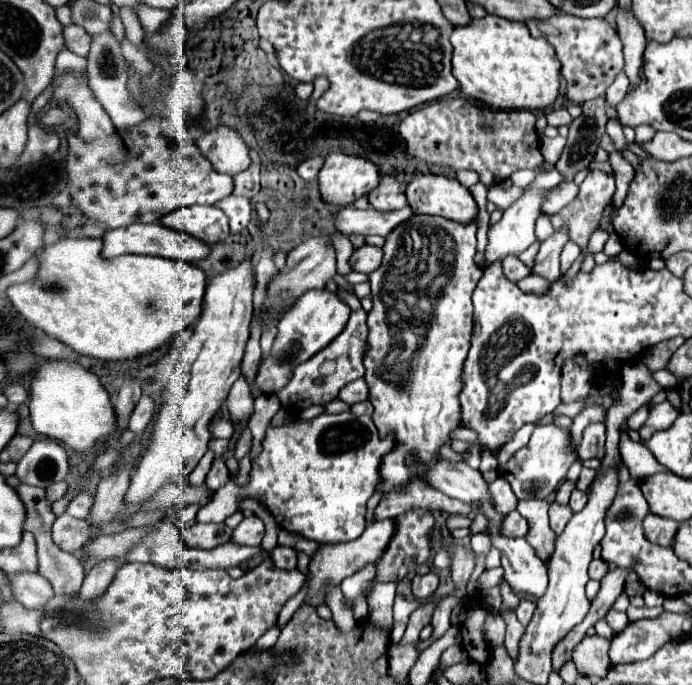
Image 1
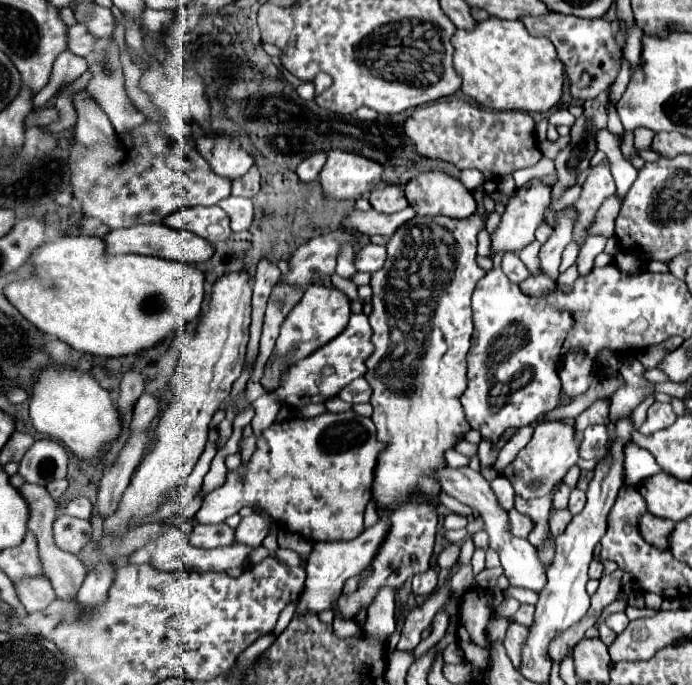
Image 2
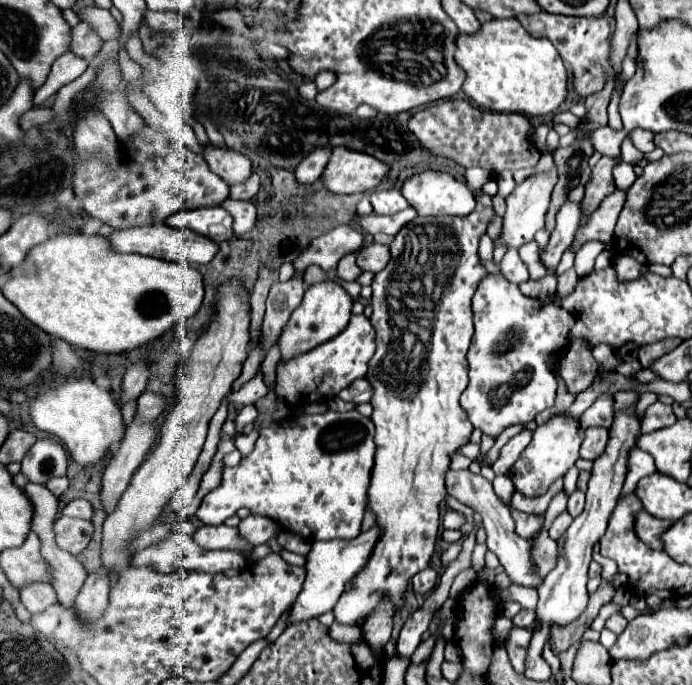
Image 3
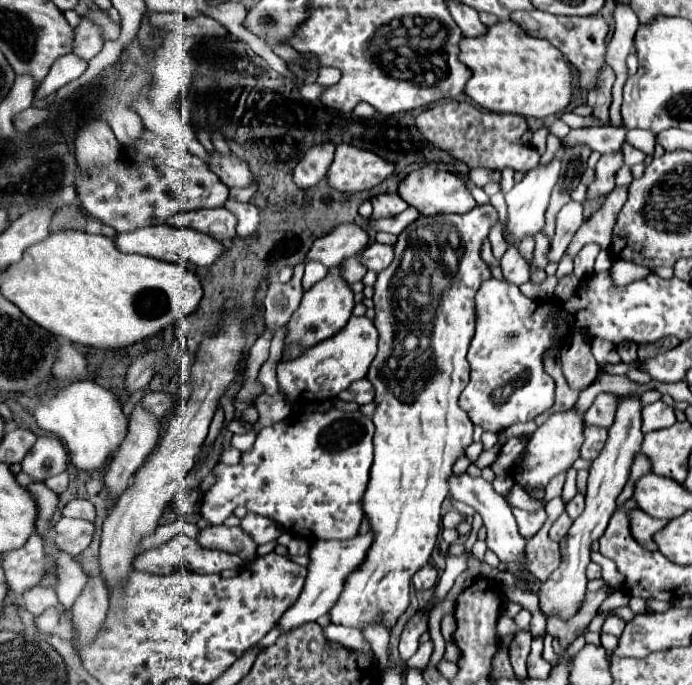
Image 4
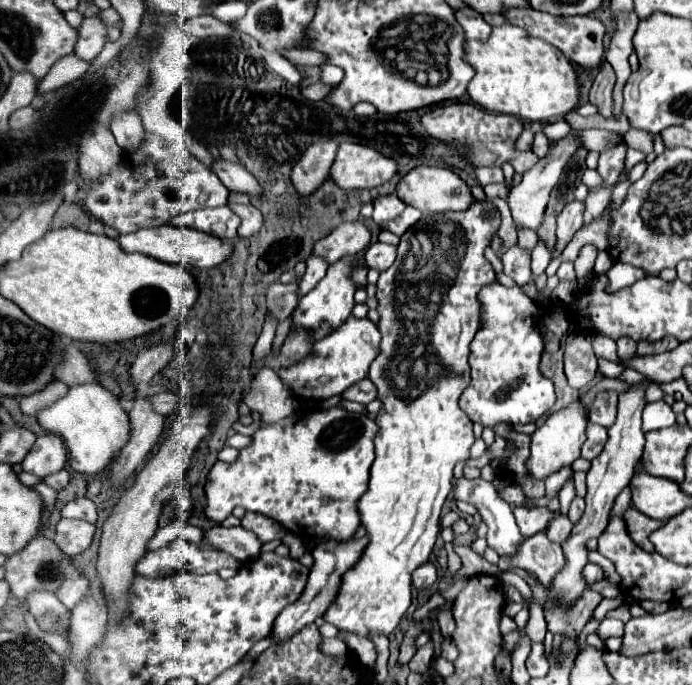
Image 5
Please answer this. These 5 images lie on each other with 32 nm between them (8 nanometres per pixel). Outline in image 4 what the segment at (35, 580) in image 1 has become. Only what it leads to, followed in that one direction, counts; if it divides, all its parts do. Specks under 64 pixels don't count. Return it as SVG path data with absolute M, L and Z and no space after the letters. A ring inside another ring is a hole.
M32 588L32 590L28 590L26 594L24 594L24 598L22 598L22 602L24 602L24 606L26 606L26 610L28 612L32 612L34 616L40 616L44 610L48 610L48 608L56 608L56 610L60 610L60 612L66 612L64 608L62 608L62 604L58 602L58 598L56 598L56 592L52 590L52 588Z

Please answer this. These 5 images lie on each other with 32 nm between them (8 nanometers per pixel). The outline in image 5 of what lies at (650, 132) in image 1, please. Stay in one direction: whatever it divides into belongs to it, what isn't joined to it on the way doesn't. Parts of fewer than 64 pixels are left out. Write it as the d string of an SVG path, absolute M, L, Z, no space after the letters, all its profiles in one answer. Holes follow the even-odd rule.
M632 128L632 130L628 130L628 132L624 134L624 140L626 140L626 144L628 144L630 148L634 148L634 150L640 150L640 152L644 152L644 154L652 152L652 134L648 134L648 132L644 132L644 130Z

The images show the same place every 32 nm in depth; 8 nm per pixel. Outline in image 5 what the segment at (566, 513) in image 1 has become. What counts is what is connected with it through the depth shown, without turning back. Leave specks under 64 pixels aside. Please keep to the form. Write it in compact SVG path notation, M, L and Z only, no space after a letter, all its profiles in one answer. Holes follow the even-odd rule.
M558 516L558 518L554 518L554 520L548 524L548 528L544 528L542 532L546 534L546 538L548 538L550 542L562 544L564 540L568 540L570 530L572 530L572 522L570 522L566 516Z

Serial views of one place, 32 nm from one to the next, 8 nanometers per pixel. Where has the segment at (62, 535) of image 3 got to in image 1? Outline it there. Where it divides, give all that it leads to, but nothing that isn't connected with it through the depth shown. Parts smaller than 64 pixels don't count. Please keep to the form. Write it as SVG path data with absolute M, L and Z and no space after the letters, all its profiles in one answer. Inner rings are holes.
M64 512L56 518L52 526L52 538L62 550L74 554L92 538L92 530L86 520L72 518Z

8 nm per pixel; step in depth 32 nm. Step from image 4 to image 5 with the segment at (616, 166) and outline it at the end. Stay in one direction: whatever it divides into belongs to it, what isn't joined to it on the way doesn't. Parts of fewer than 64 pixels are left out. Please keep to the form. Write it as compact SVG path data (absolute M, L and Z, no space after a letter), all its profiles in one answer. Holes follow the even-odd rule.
M618 142L612 148L606 148L604 152L600 152L600 160L598 160L598 172L604 178L604 188L610 188L612 184L618 182L620 172L624 170L624 156L626 156L626 142Z

